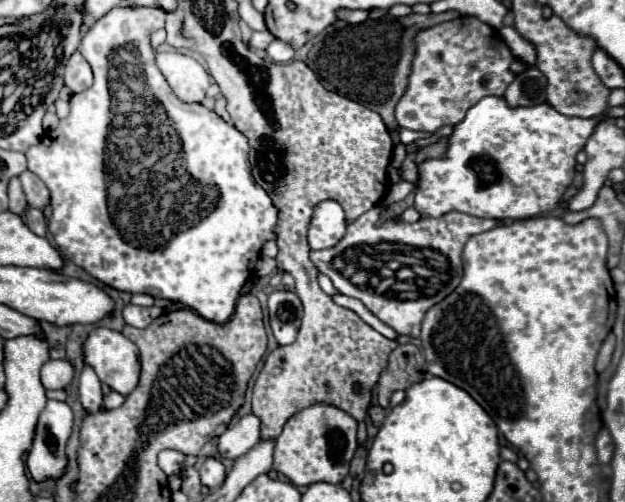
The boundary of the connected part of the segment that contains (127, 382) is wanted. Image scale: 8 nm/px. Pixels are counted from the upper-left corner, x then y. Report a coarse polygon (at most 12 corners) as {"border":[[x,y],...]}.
{"border":[[93,329],[83,363],[113,391],[139,383],[137,345],[123,333]]}

